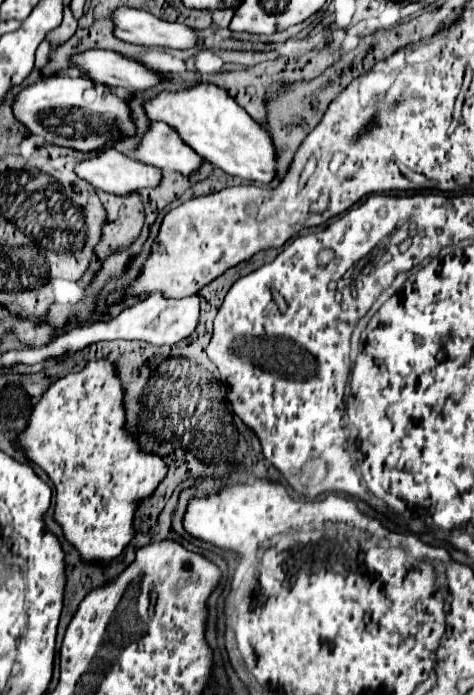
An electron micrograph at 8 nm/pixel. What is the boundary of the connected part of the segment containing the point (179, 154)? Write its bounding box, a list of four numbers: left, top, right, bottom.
[136,122,204,176]

